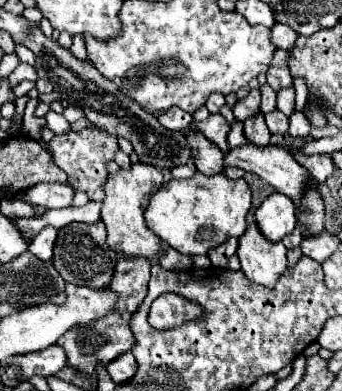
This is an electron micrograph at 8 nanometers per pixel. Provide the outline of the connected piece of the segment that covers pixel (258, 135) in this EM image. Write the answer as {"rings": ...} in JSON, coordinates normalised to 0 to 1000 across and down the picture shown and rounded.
{"rings":[[[751,289],[740,304],[716,304],[711,309],[716,320],[716,350],[734,361],[734,366],[757,366],[763,376],[775,376],[792,355],[792,340],[775,320],[775,304],[769,304],[769,289]]]}

